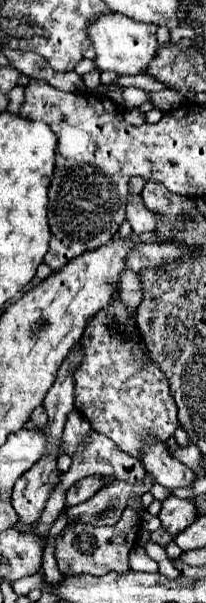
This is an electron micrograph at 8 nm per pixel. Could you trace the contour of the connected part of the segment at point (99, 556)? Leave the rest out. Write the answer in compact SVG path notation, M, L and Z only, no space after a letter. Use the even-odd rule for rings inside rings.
M126 507L122 519L110 527L94 527L70 523L56 537L58 569L64 575L106 575L110 571L124 573L128 569L128 553L136 545L140 533L140 517Z

